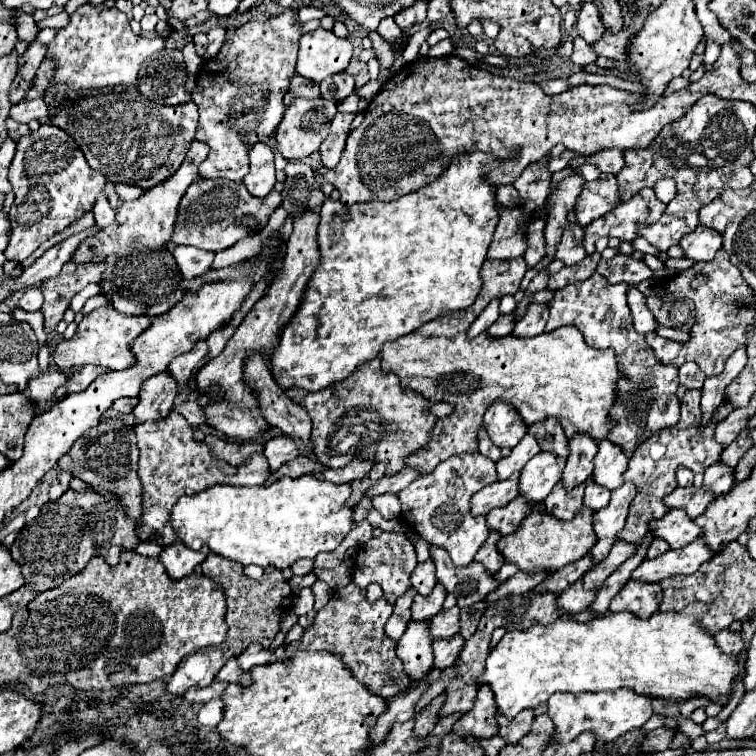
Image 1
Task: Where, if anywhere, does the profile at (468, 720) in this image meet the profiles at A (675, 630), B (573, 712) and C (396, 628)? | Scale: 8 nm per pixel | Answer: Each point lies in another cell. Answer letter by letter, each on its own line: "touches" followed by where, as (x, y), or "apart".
A: touches (492, 695)
B: apart
C: apart

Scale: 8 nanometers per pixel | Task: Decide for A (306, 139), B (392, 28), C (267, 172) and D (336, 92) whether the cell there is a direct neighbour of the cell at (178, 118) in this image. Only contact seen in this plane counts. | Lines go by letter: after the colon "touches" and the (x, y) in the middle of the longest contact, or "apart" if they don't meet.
A: apart
B: apart
C: apart
D: apart

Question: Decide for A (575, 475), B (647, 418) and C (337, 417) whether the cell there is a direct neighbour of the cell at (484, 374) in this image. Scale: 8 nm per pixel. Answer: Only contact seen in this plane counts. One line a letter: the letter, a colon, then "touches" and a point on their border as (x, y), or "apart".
A: touches (585, 433)
B: touches (599, 349)
C: touches (401, 382)

